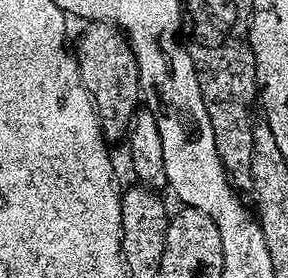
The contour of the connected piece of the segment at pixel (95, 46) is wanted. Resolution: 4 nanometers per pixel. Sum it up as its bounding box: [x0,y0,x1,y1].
[75,21,139,143]

